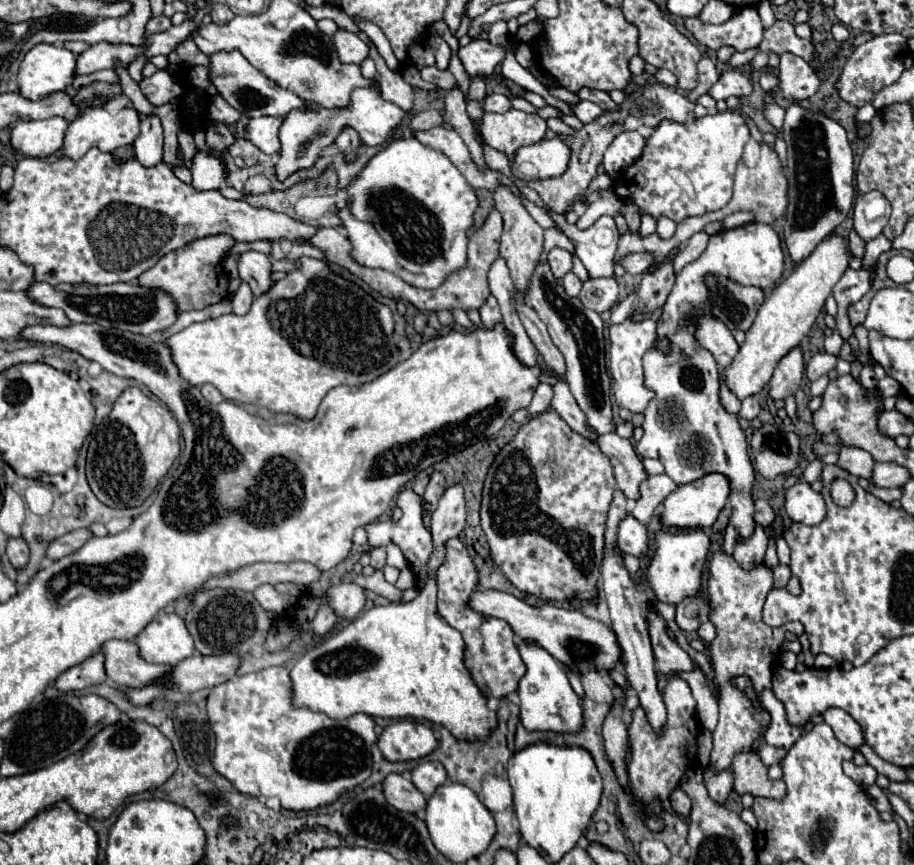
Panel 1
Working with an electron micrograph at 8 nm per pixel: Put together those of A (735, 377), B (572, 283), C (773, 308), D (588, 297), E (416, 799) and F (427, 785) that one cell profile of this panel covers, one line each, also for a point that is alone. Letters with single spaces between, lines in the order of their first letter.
A C
B
D
E
F

